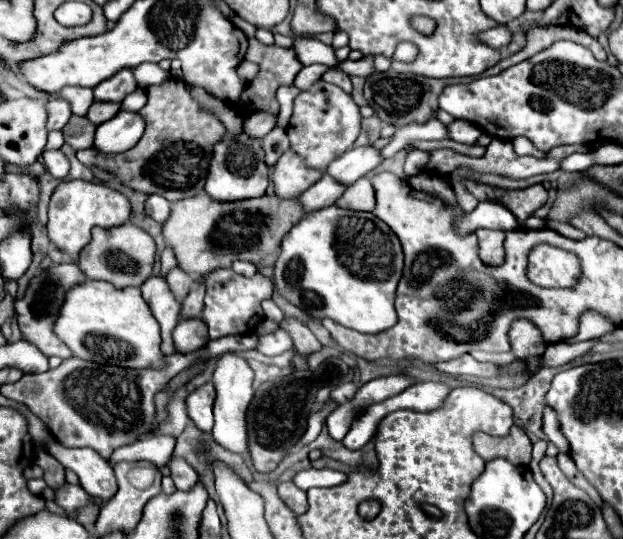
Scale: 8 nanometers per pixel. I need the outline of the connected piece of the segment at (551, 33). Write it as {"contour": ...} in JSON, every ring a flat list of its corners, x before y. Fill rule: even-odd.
{"contour":[[572,26,534,28,534,30,528,32,528,42,526,42,526,46,524,46,520,52,508,56,508,58,504,58,504,60,500,60,500,62,494,64,492,68,488,68,482,76,500,74,502,70,506,70,506,68,510,68,510,66,514,66,514,64,518,64,518,62,522,62,522,60,528,60,530,56,538,54,540,50,552,46,552,44,558,42,558,40,572,40,572,42,578,42,578,44,590,48,596,60,606,60,606,52,604,52,604,48,598,44,598,40,592,38,592,36,588,36,586,32,580,32,580,28,578,28,578,30,572,28]]}

